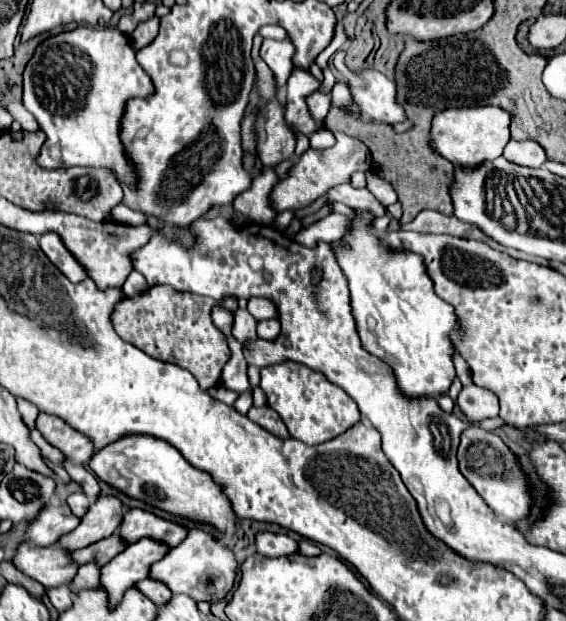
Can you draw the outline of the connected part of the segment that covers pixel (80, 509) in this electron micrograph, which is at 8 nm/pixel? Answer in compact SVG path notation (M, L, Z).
M72 494L72 496L68 496L66 502L68 502L72 514L78 518L82 518L90 508L90 498L86 494Z

